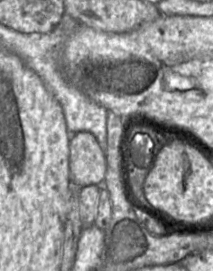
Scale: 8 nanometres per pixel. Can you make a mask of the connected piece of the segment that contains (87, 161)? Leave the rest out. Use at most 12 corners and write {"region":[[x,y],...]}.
{"region":[[91,132],[71,134],[75,187],[103,186],[107,160]]}

